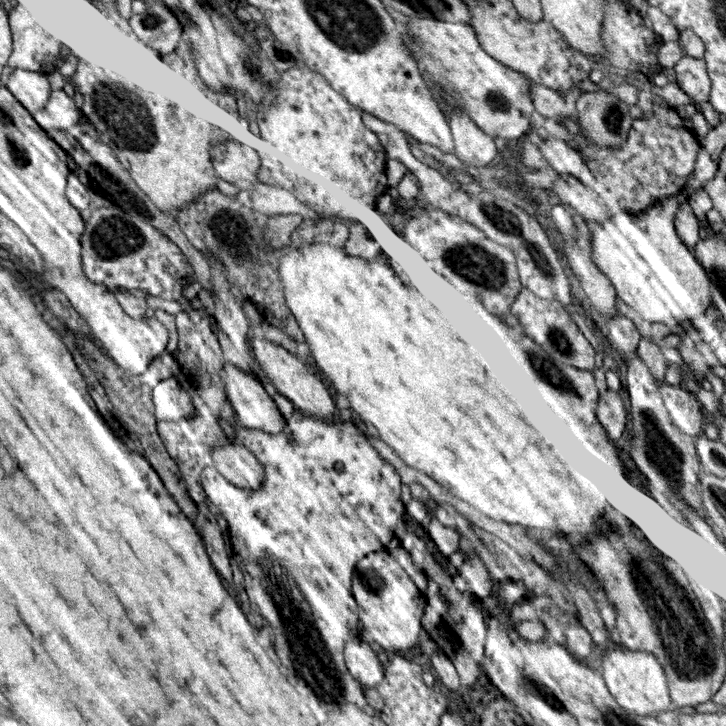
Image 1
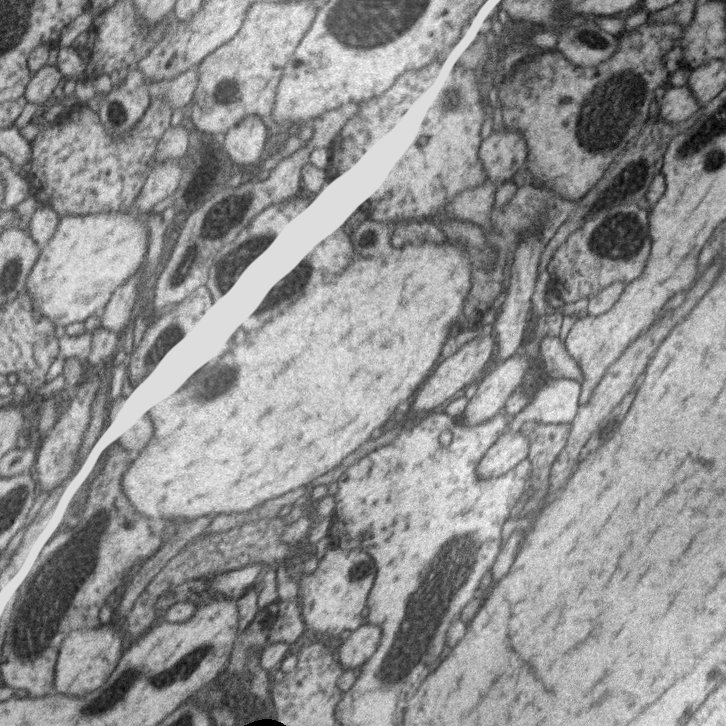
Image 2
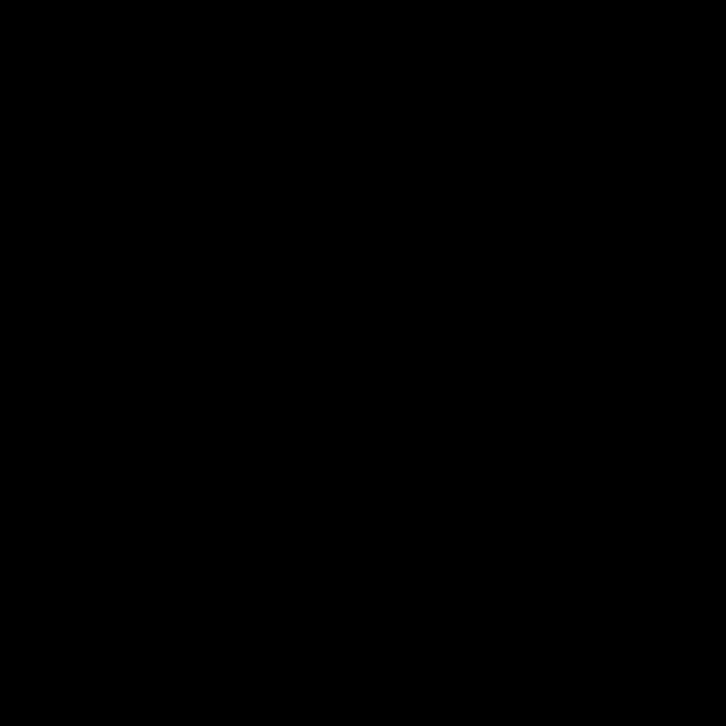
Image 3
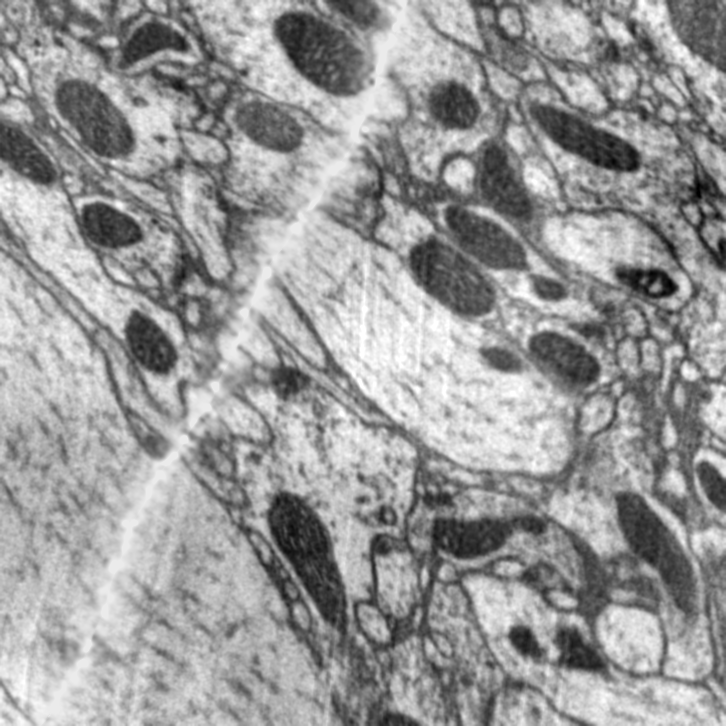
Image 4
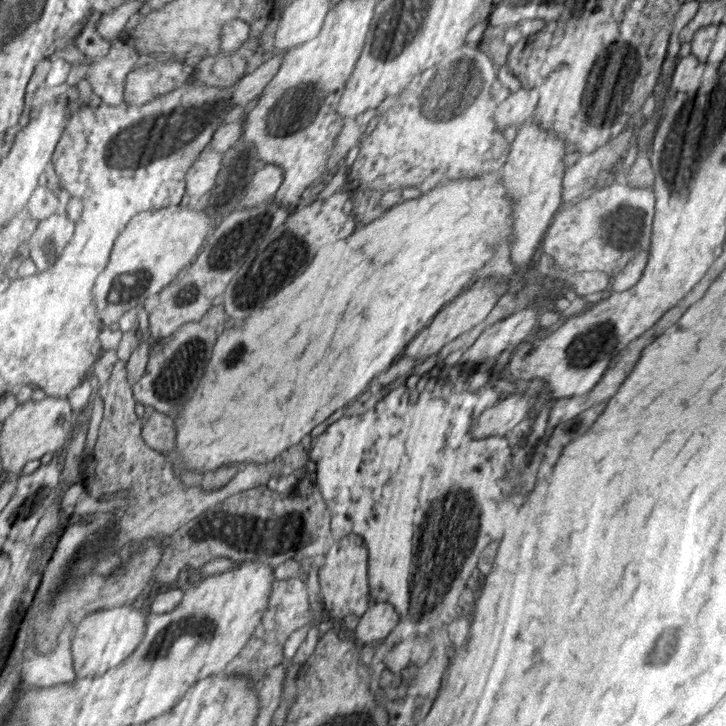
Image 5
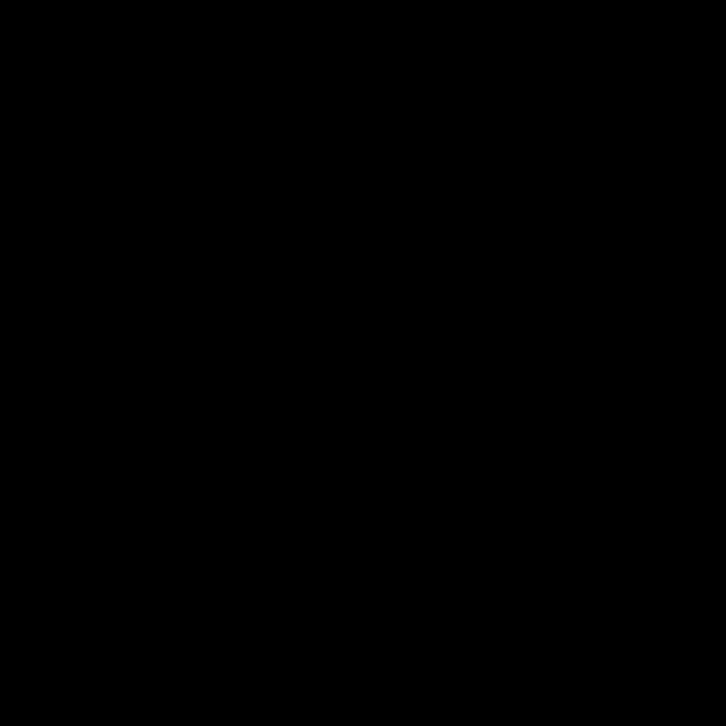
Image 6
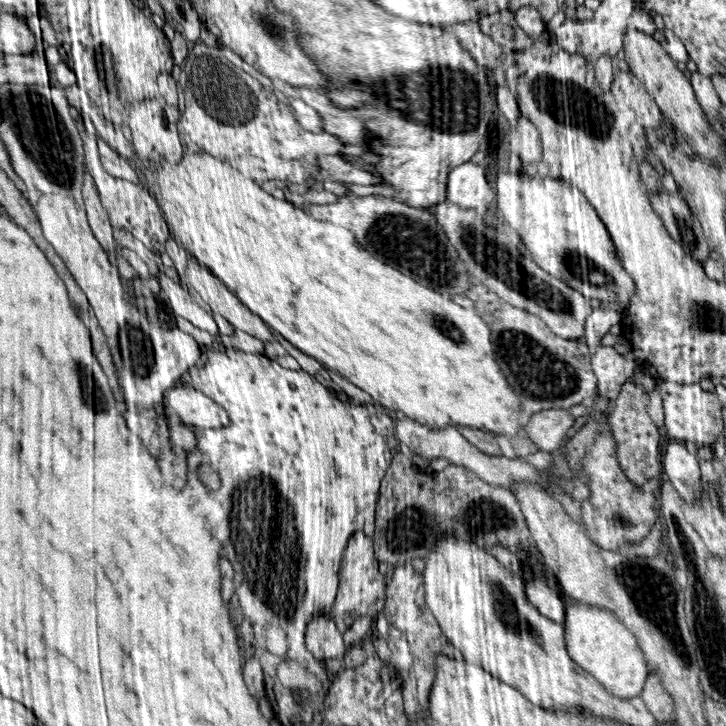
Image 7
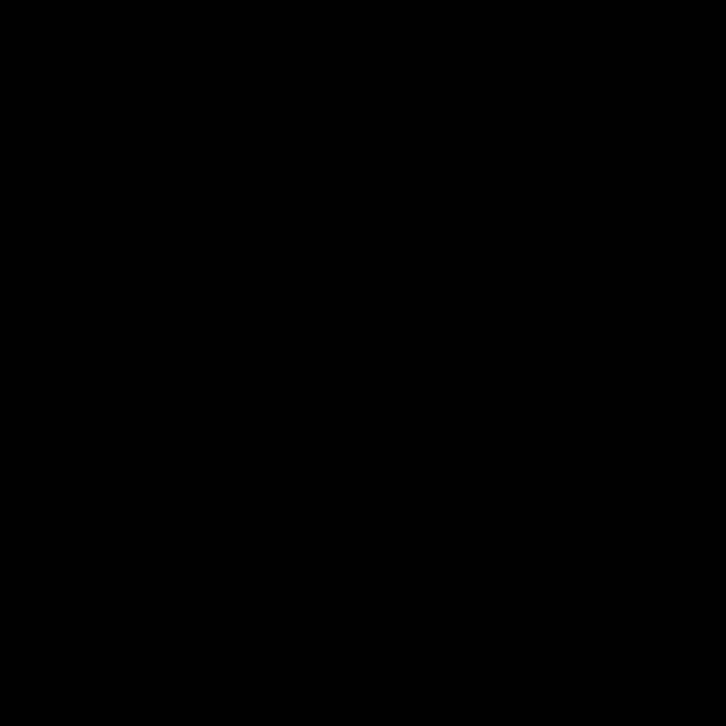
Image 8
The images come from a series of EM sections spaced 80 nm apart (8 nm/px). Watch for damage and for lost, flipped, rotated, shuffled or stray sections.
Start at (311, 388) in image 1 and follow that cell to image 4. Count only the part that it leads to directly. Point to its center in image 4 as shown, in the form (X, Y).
(275, 305)

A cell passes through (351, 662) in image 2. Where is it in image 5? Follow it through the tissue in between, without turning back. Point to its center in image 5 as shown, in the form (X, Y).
(381, 619)

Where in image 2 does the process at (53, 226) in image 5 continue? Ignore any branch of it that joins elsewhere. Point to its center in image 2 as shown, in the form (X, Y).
(13, 254)

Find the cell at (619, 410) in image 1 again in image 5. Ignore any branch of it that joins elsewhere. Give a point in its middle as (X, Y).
(158, 432)

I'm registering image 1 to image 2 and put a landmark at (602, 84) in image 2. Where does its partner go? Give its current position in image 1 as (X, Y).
(125, 86)

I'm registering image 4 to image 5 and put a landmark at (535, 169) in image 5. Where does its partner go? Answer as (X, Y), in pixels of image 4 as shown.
(183, 186)

